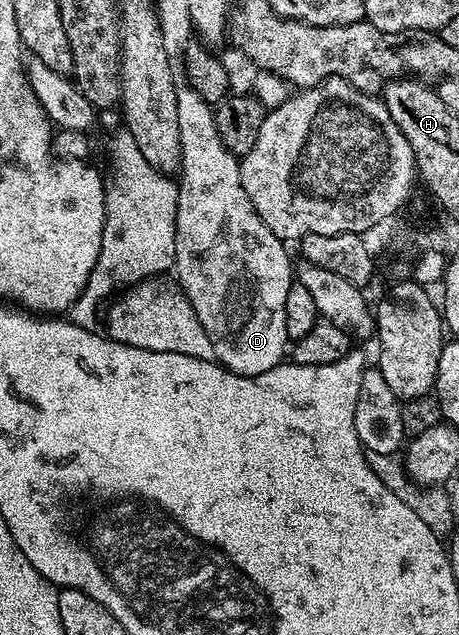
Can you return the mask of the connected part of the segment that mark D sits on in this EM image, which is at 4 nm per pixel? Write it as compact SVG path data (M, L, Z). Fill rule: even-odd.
M189 86L178 88L176 118L180 126L182 162L177 177L178 205L176 206L176 254L173 271L178 272L178 284L183 296L194 307L196 318L204 326L212 342L214 360L237 376L255 376L283 363L288 352L288 337L284 326L284 305L292 283L292 264L286 253L287 245L272 234L268 226L254 213L254 203L242 185L238 169L239 157L229 152L218 133L214 108Z

